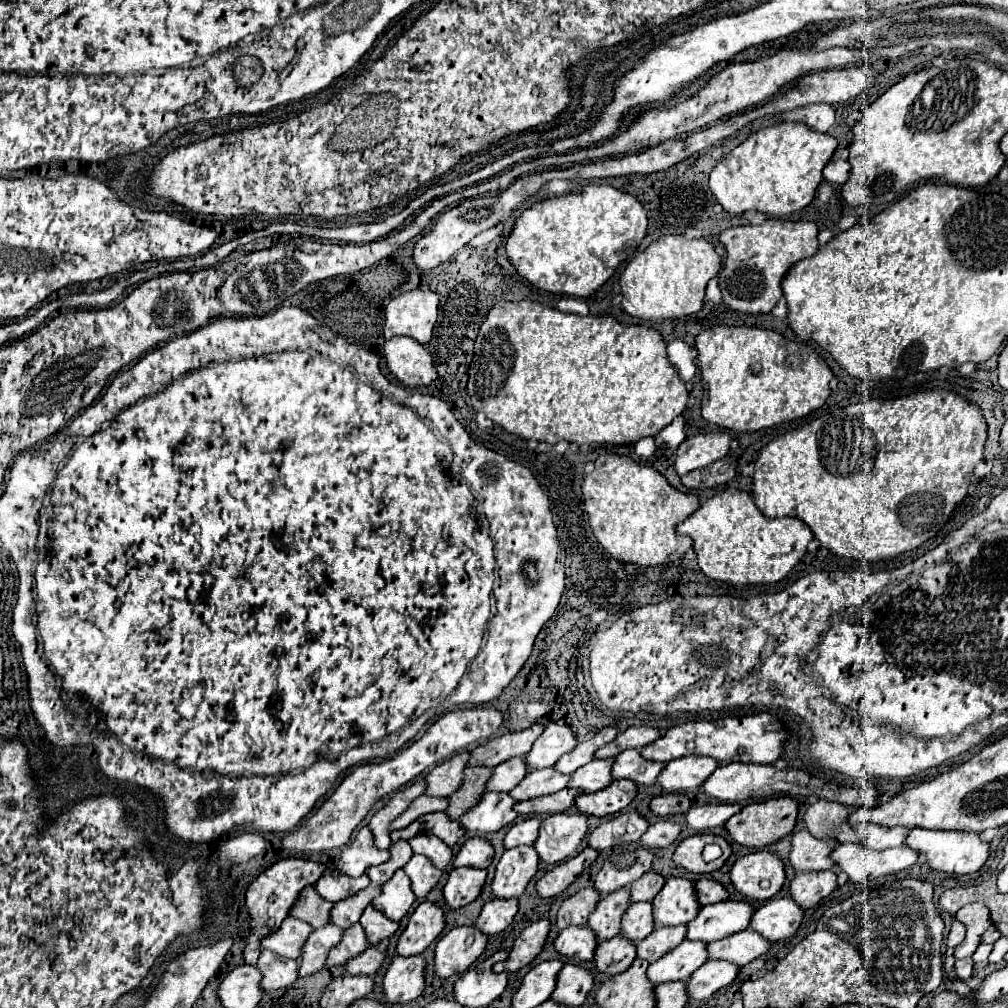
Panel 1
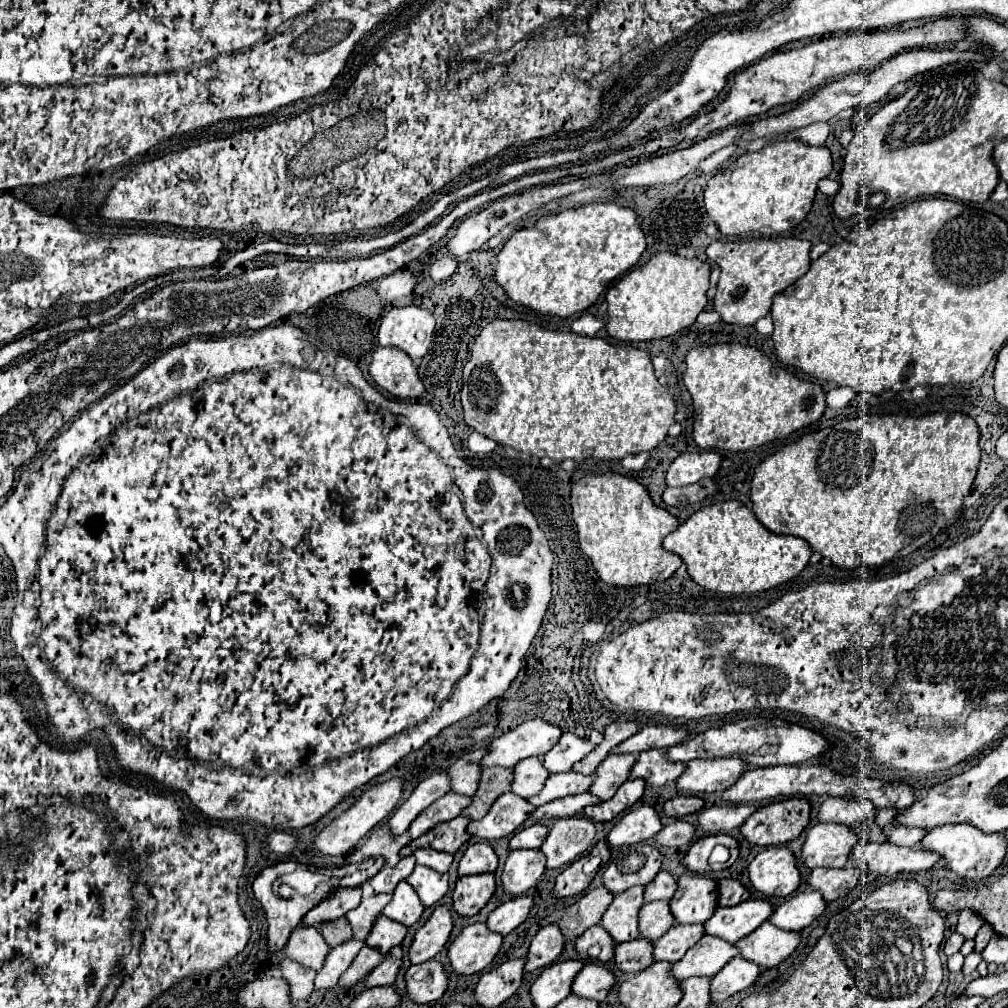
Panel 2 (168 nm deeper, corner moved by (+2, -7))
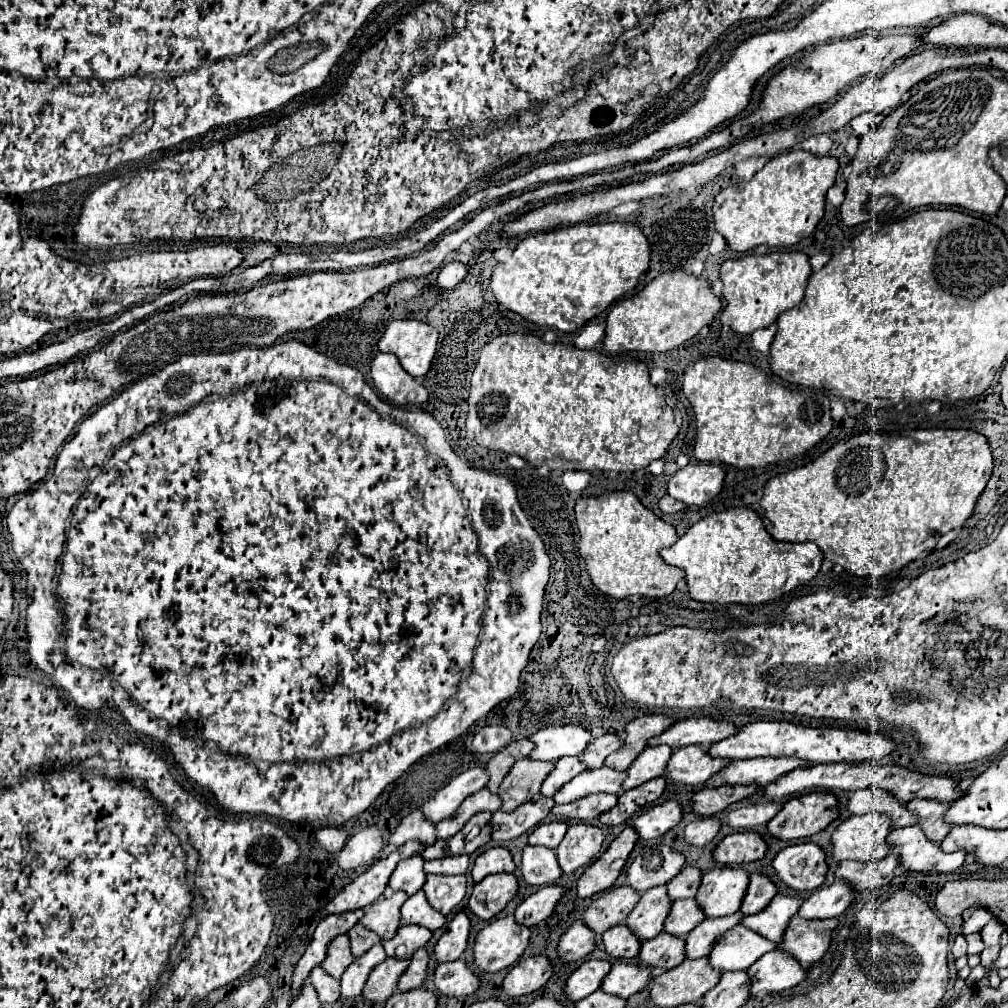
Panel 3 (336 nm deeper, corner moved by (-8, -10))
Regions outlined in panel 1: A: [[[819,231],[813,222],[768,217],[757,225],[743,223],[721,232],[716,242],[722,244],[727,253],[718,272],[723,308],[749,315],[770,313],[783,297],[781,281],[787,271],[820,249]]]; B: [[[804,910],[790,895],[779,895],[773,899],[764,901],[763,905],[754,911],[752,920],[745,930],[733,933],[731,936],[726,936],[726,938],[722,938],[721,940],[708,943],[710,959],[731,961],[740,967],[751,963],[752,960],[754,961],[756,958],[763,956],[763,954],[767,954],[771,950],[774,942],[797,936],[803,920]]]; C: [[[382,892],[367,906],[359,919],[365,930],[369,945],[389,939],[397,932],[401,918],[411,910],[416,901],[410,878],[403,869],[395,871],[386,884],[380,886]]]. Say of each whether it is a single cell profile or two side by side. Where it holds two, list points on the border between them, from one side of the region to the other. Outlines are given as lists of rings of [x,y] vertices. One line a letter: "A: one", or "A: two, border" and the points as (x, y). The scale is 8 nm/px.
A: one
B: two, border (748, 927), (753, 928), (773, 942)
C: two, border (371, 905), (378, 908), (390, 919), (398, 922)

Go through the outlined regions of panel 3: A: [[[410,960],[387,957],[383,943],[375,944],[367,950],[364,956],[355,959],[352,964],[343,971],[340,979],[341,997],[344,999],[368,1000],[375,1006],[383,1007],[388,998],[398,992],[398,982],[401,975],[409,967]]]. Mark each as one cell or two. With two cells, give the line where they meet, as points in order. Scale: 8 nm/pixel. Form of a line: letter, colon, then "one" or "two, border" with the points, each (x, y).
A: two, border (388, 957), (367, 975), (361, 997)

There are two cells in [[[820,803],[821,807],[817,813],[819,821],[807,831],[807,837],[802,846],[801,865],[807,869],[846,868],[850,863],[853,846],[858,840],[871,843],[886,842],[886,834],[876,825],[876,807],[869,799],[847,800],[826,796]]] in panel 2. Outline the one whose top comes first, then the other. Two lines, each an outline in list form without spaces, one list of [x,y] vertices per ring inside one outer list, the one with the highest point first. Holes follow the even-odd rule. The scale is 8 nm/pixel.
[[[823,797],[821,807],[817,813],[818,823],[837,823],[846,824],[846,827],[852,829],[858,836],[858,840],[871,843],[886,842],[886,834],[876,825],[876,807],[869,799],[840,799],[834,797]]]
[[[817,823],[807,831],[807,837],[803,842],[801,852],[801,865],[813,870],[816,867],[829,869],[846,868],[850,863],[850,855],[853,846],[858,842],[858,836],[846,824]]]

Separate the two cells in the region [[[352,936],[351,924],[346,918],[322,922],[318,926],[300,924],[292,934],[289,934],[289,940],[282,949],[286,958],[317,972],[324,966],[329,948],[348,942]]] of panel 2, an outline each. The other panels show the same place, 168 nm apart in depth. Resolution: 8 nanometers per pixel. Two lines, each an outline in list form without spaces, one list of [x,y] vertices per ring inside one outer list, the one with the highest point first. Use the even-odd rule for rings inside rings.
[[[346,918],[334,919],[332,922],[322,922],[316,928],[320,930],[323,940],[328,943],[330,948],[348,942],[353,936],[351,924],[347,922]]]
[[[300,924],[292,934],[289,934],[289,940],[282,949],[286,958],[293,959],[307,969],[313,969],[317,972],[321,966],[324,966],[329,948],[316,926]]]

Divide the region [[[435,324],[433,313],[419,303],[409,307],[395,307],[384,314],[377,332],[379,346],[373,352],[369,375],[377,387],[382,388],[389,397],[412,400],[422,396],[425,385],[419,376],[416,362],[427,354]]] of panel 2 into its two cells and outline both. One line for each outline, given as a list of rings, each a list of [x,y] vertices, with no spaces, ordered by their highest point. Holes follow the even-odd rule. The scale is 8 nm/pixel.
[[[419,303],[395,307],[384,314],[378,327],[377,340],[380,347],[404,351],[417,362],[427,354],[435,324],[433,313]]]
[[[394,347],[375,348],[369,375],[378,388],[398,400],[419,399],[425,391],[417,363]]]

